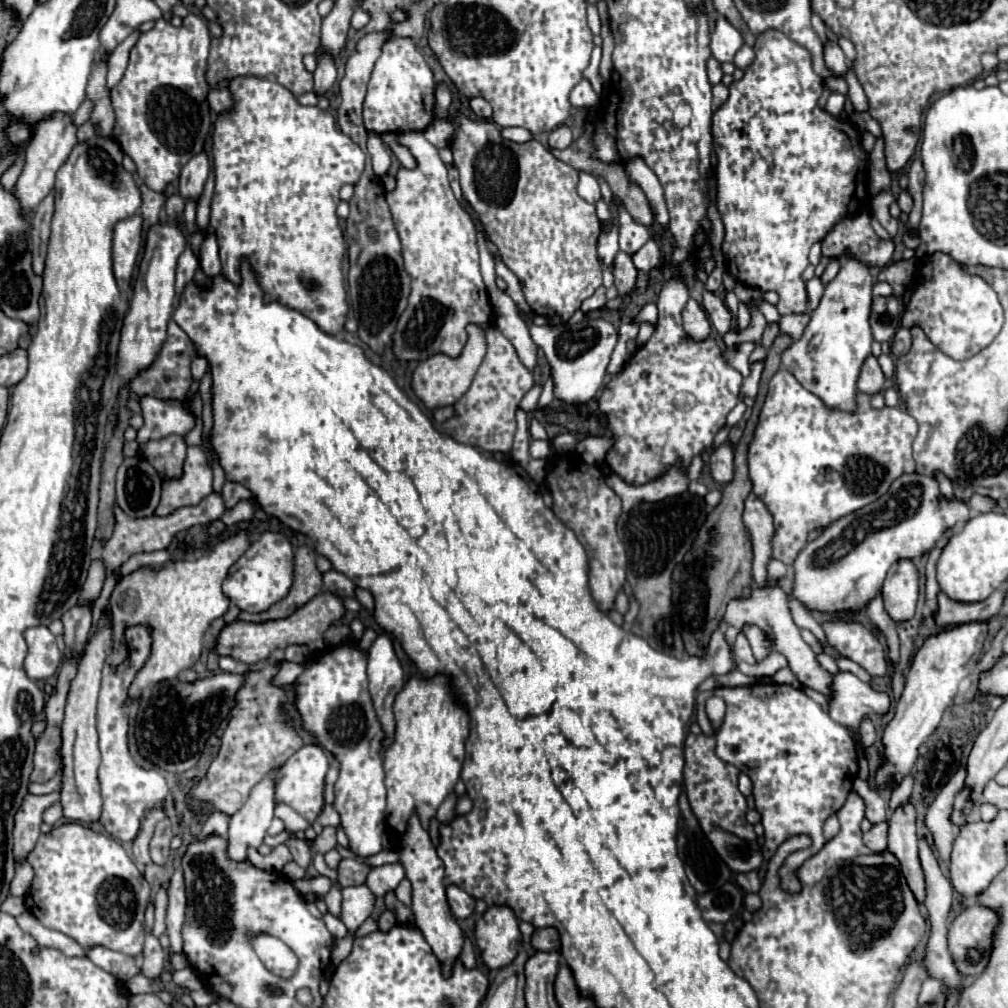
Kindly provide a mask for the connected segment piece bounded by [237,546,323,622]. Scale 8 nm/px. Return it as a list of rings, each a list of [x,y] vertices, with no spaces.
[[[301,546],[295,552],[295,578],[293,578],[293,588],[289,590],[289,596],[285,596],[285,600],[279,600],[269,610],[259,612],[259,614],[239,612],[237,620],[267,622],[267,620],[291,616],[293,610],[301,608],[313,596],[317,596],[317,592],[321,592],[321,588],[323,588],[323,574],[319,572],[319,568],[315,564],[315,550],[309,546]]]

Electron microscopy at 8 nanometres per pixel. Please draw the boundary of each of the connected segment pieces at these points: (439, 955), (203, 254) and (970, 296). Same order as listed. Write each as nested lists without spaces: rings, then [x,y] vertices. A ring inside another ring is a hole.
[[[415,814],[409,820],[407,834],[403,836],[401,852],[399,854],[401,854],[401,864],[405,868],[405,874],[407,874],[407,878],[413,884],[413,904],[411,904],[411,910],[415,914],[417,928],[425,936],[425,940],[431,946],[435,958],[441,962],[443,976],[449,978],[451,972],[453,972],[455,962],[461,956],[465,936],[463,936],[463,930],[459,928],[459,924],[455,922],[455,918],[449,912],[449,904],[447,904],[447,898],[445,898],[445,886],[443,886],[445,868],[443,868],[443,864],[441,864],[441,860],[439,860],[439,856],[435,852],[435,846],[431,844],[431,838],[429,838],[427,830],[421,828],[421,824],[419,824]]]
[[[207,236],[201,244],[199,250],[199,262],[201,262],[201,270],[205,272],[205,276],[217,276],[222,272],[222,265],[219,258],[219,246],[216,236]]]
[[[933,254],[919,268],[921,282],[915,286],[903,312],[903,326],[921,326],[927,338],[955,360],[967,360],[993,342],[1003,326],[1003,308],[995,290],[975,274],[963,270],[949,254]]]

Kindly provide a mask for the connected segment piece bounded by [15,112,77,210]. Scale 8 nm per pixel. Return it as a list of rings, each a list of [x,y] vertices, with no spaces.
[[[55,112],[49,118],[43,118],[37,122],[35,136],[25,150],[25,168],[15,184],[17,196],[21,196],[21,204],[25,204],[25,208],[35,210],[39,206],[39,202],[53,190],[55,172],[67,160],[67,156],[75,144],[77,144],[77,126],[73,122],[71,114]]]

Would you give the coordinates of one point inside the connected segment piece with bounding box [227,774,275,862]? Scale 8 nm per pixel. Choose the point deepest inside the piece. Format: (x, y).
(248, 827)

